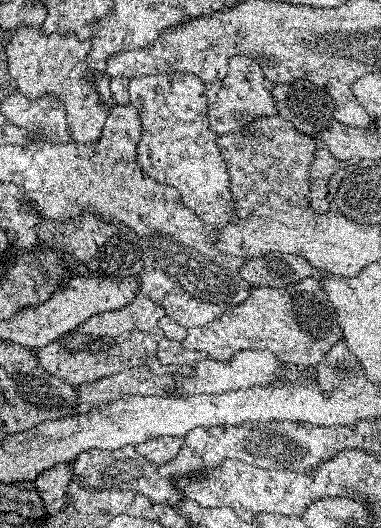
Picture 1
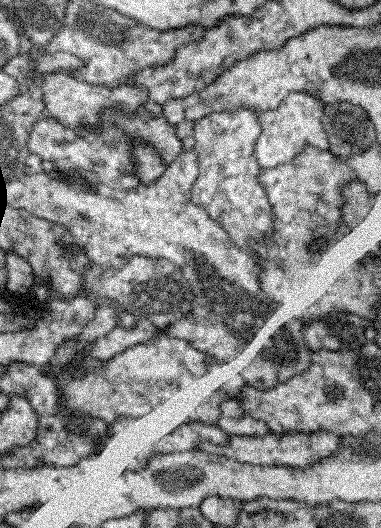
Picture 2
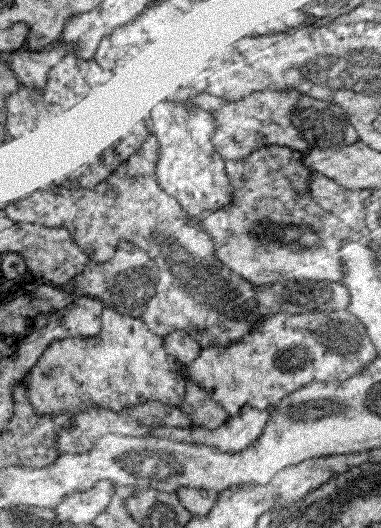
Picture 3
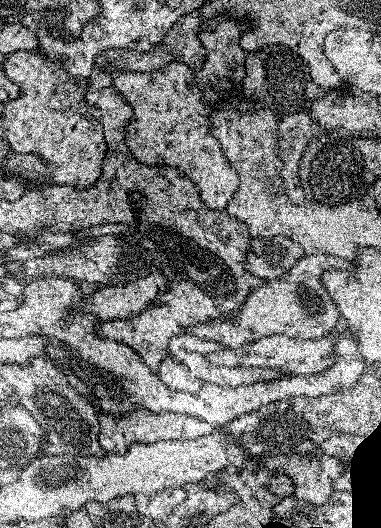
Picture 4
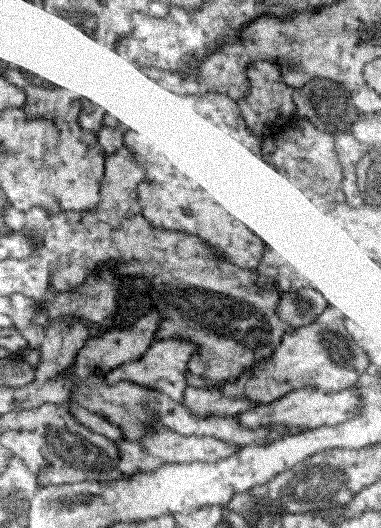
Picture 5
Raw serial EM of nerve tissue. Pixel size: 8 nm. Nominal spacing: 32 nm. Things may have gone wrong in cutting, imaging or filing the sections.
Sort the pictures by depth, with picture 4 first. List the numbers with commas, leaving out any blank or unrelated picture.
4, 5, 1, 2, 3

